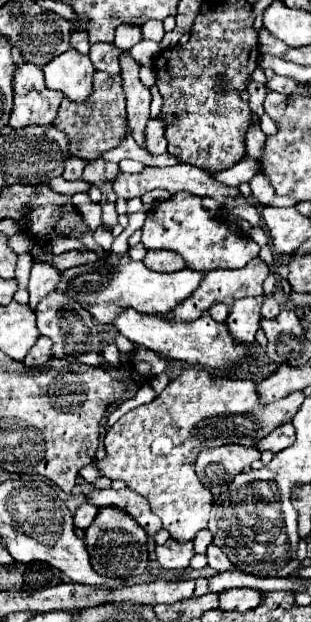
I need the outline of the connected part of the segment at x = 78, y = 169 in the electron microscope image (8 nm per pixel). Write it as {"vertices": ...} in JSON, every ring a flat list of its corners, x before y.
{"vertices":[[72,156,72,158,68,160,68,164,66,164,66,168,64,168,62,178,64,178,64,180,78,180,78,178,82,178,84,166,86,166,86,160,84,160,84,158]]}

